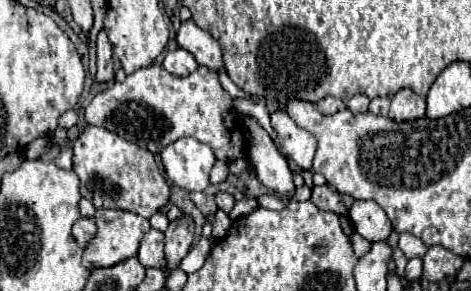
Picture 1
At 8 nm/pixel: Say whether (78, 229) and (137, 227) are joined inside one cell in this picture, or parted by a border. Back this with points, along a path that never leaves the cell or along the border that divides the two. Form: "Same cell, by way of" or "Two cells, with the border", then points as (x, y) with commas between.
Two cells, with the border (85, 247), (92, 243), (92, 239), (95, 238), (95, 236), (97, 235), (98, 228), (94, 218)

